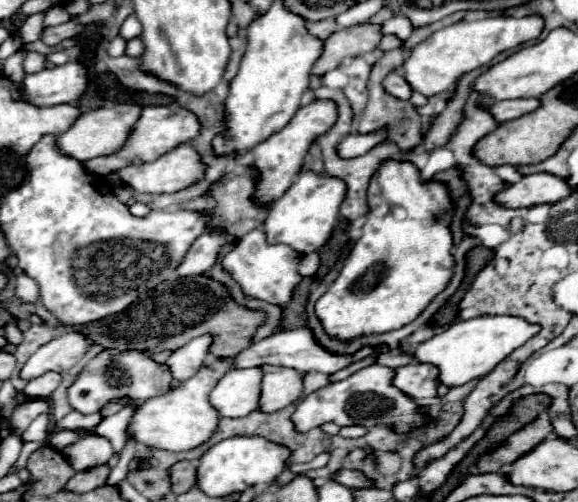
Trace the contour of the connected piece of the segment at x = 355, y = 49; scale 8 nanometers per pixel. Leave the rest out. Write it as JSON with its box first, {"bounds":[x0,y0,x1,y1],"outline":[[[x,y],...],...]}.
{"bounds":[313,23,381,75],"outline":[[[363,23],[337,31],[325,41],[323,55],[313,65],[313,73],[325,75],[327,71],[335,69],[345,57],[359,57],[369,51],[375,51],[381,37],[381,25],[373,23]]]}

